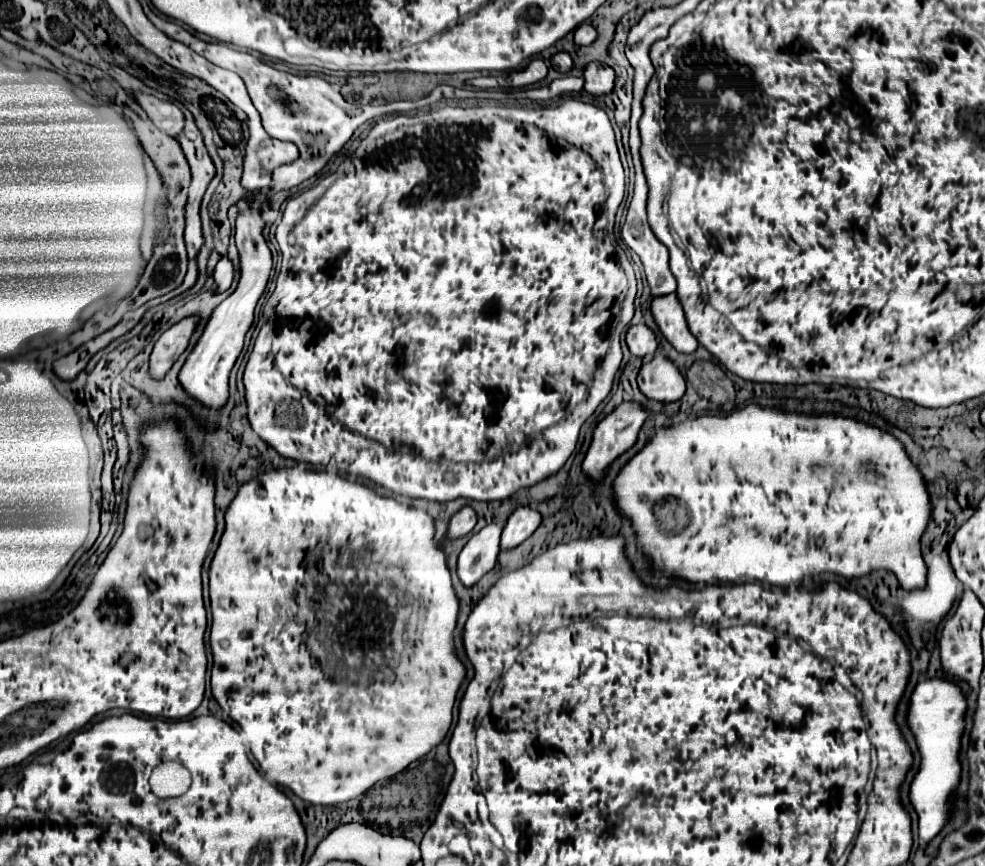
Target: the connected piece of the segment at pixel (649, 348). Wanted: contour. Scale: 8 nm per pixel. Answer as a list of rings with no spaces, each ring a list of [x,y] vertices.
[[[644,322],[642,324],[634,324],[634,326],[628,328],[628,332],[626,332],[626,344],[628,344],[628,348],[630,348],[632,354],[642,356],[646,360],[650,360],[654,356],[656,346],[658,346],[654,332]]]

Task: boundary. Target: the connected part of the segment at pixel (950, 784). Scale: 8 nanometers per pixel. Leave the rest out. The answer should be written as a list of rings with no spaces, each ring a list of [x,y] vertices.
[[[922,678],[918,680],[916,688],[912,690],[912,698],[908,702],[908,714],[906,722],[908,728],[916,728],[916,746],[922,756],[920,768],[912,778],[910,784],[910,804],[918,814],[918,832],[920,840],[928,842],[932,840],[940,828],[946,824],[946,818],[950,814],[948,796],[956,788],[960,780],[960,762],[958,762],[958,750],[960,750],[960,736],[964,730],[964,712],[966,712],[966,698],[960,692],[960,688],[948,680],[940,678]]]

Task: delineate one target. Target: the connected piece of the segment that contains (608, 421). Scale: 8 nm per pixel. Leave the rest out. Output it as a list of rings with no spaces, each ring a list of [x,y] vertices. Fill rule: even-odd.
[[[628,400],[628,402],[618,404],[618,406],[596,426],[596,430],[594,430],[594,440],[592,440],[590,450],[588,450],[588,454],[586,454],[586,458],[584,458],[584,464],[582,464],[584,474],[590,476],[590,478],[596,478],[596,480],[602,478],[604,472],[606,472],[606,468],[608,468],[622,452],[626,452],[628,446],[632,446],[632,444],[636,442],[638,432],[640,432],[640,428],[642,428],[646,416],[648,416],[648,410],[646,410],[646,406],[640,404],[640,402]]]

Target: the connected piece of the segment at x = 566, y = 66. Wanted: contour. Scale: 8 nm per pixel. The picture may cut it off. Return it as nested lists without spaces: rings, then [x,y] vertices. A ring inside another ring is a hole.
[[[556,52],[552,58],[550,58],[550,64],[554,70],[558,72],[568,72],[572,68],[572,58],[566,54],[566,52]]]

